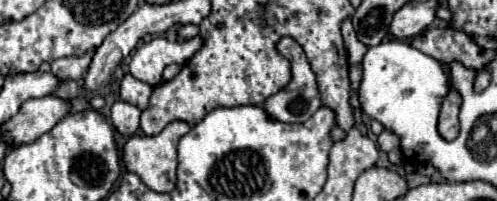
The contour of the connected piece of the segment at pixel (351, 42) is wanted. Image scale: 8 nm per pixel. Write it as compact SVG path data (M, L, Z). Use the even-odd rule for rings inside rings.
M346 19L346 23L342 25L342 37L344 37L344 47L348 51L348 63L358 65L364 59L364 51L368 51L368 47L364 47L364 43L360 43L356 39L356 33L352 29L350 19Z

